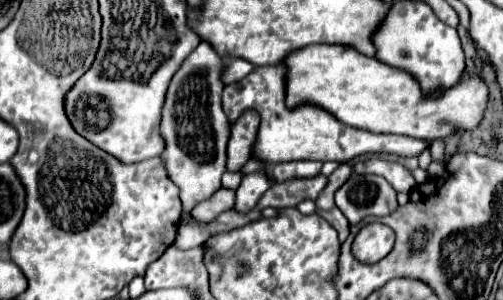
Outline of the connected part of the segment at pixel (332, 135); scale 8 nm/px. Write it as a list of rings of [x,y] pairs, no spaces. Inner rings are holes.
[[[283,63],[277,67],[255,67],[245,79],[225,85],[223,111],[229,121],[235,121],[245,109],[257,109],[261,113],[261,127],[259,127],[257,143],[255,143],[257,159],[269,161],[273,165],[283,163],[283,161],[295,161],[295,159],[315,159],[323,163],[325,161],[349,163],[355,157],[375,155],[375,153],[419,157],[425,149],[431,147],[431,143],[423,139],[371,133],[371,131],[343,125],[335,115],[311,103],[289,107],[285,103],[285,97],[287,97],[285,89],[287,89],[287,67]]]

